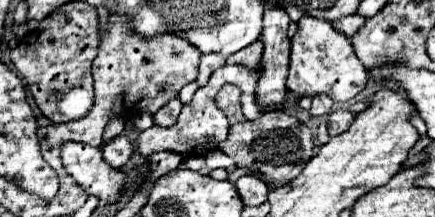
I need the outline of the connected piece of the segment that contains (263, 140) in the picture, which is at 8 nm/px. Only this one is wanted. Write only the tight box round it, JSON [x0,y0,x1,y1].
[216,84,314,188]

